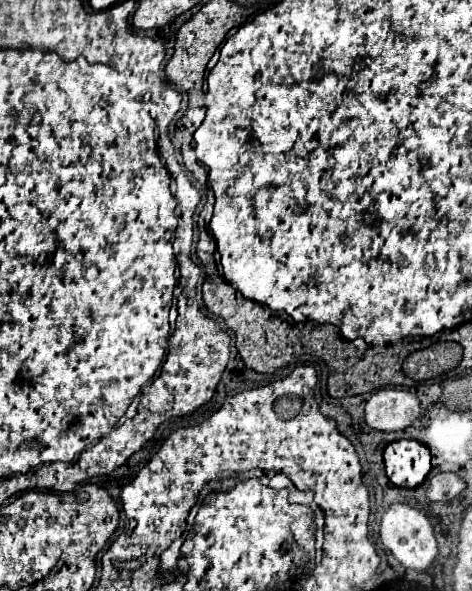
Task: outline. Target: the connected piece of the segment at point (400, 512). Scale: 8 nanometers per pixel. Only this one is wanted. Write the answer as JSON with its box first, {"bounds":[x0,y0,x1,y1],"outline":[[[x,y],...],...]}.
{"bounds":[380,503,438,571],"outline":[[[392,503],[388,507],[388,511],[382,515],[380,541],[406,569],[424,571],[432,565],[432,561],[436,559],[436,553],[438,553],[438,545],[436,545],[434,531],[432,531],[428,517],[422,511],[406,505],[406,503]]]}

